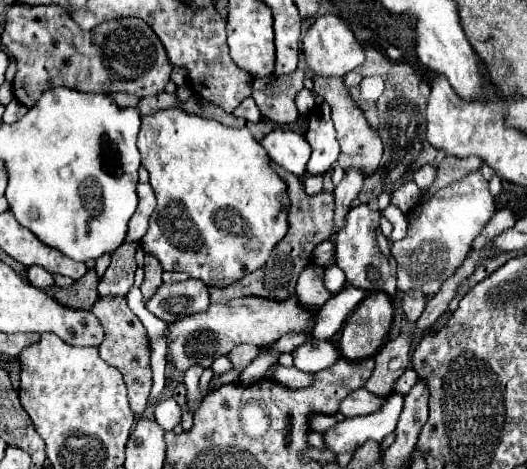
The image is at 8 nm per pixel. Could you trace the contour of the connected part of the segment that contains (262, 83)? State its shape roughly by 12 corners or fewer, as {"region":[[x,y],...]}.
{"region":[[305,73],[253,79],[253,99],[275,125],[299,119]]}

